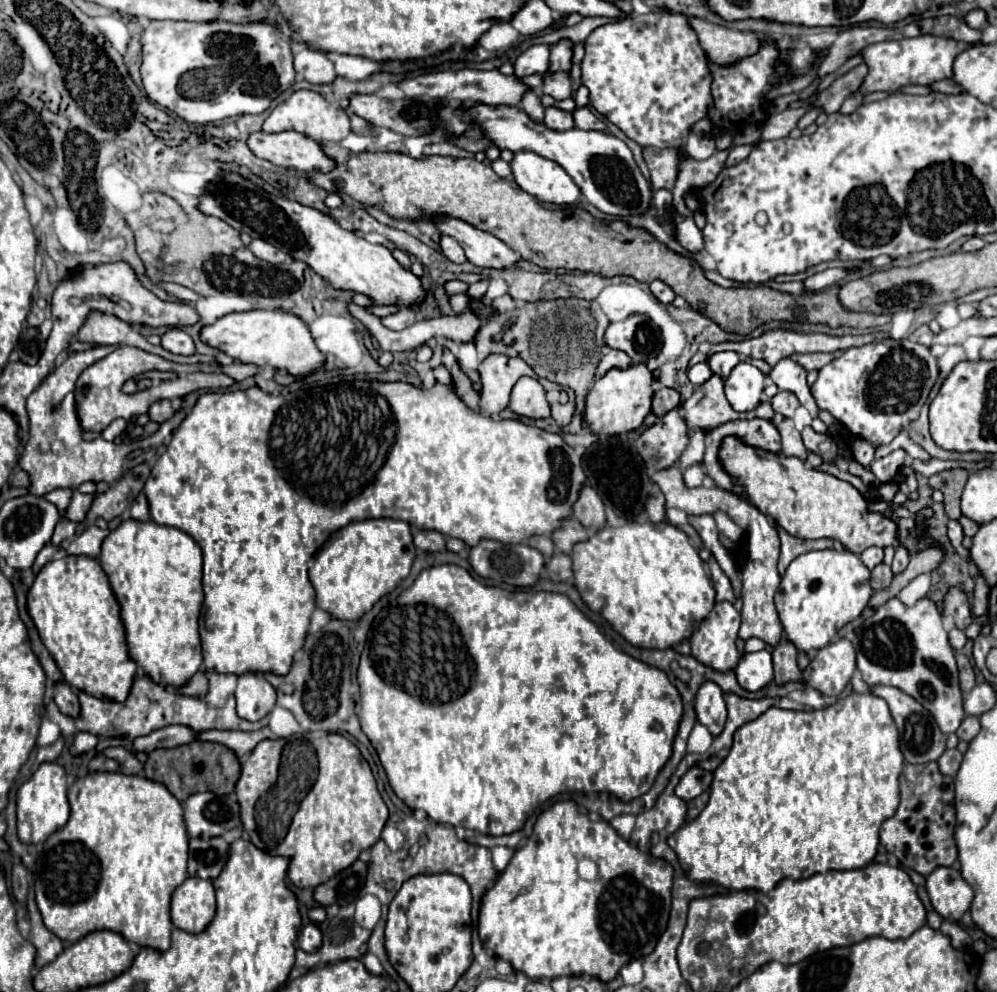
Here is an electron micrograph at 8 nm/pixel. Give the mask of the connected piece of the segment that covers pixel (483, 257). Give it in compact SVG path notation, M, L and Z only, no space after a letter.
M441 217L435 221L435 227L439 229L441 235L451 235L453 239L457 239L459 245L465 249L467 259L481 269L515 267L517 261L521 259L519 253L515 253L503 241L493 237L491 233L471 227L465 221Z

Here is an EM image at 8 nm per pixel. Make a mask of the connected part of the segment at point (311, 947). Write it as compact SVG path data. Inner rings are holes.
M309 923L309 925L305 925L301 929L301 933L299 933L299 947L303 951L307 951L307 953L313 953L313 951L317 951L321 947L321 931L319 931L317 925Z

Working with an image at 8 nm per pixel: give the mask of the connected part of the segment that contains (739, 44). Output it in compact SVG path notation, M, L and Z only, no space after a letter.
M687 17L687 21L697 33L699 45L703 47L707 59L719 67L735 65L741 59L759 53L759 49L765 45L765 37L759 33L731 31L697 17Z

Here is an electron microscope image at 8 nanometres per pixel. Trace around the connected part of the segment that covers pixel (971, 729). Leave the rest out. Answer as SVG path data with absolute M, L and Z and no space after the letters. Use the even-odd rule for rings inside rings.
M965 717L963 723L961 723L961 727L957 729L957 737L959 737L961 741L967 741L967 743L969 743L969 741L979 733L979 729L981 729L979 717Z

